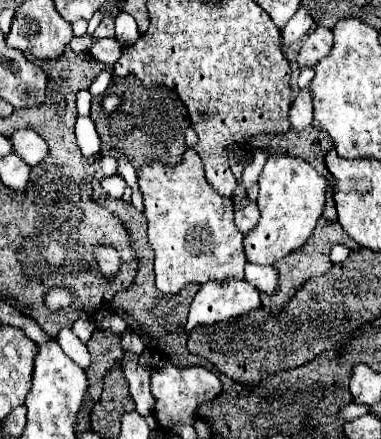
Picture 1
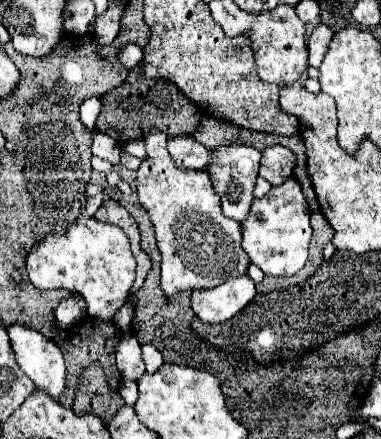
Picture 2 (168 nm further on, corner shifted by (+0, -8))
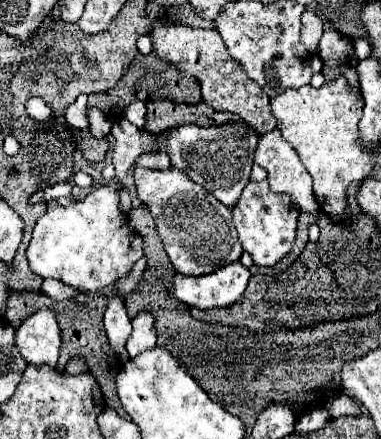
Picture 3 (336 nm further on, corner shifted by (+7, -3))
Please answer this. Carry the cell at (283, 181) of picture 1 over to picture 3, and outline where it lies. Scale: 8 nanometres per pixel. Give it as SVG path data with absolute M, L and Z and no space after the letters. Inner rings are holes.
M250 181L240 195L238 205L232 209L232 221L240 235L240 243L244 251L252 255L258 267L274 267L292 251L296 241L298 215L300 211L296 203L292 203L292 197L284 193L272 193L266 181Z

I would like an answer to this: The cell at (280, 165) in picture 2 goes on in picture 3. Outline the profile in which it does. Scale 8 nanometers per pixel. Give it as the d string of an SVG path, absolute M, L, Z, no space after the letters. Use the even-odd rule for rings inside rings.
M274 129L274 131L260 137L258 149L256 149L256 155L254 155L254 163L268 171L268 183L270 183L270 189L274 193L292 195L292 199L298 203L298 207L306 213L318 211L318 203L316 203L314 193L312 193L312 177L306 171L306 167L300 163L300 157L296 155L296 149L284 141L280 129Z

